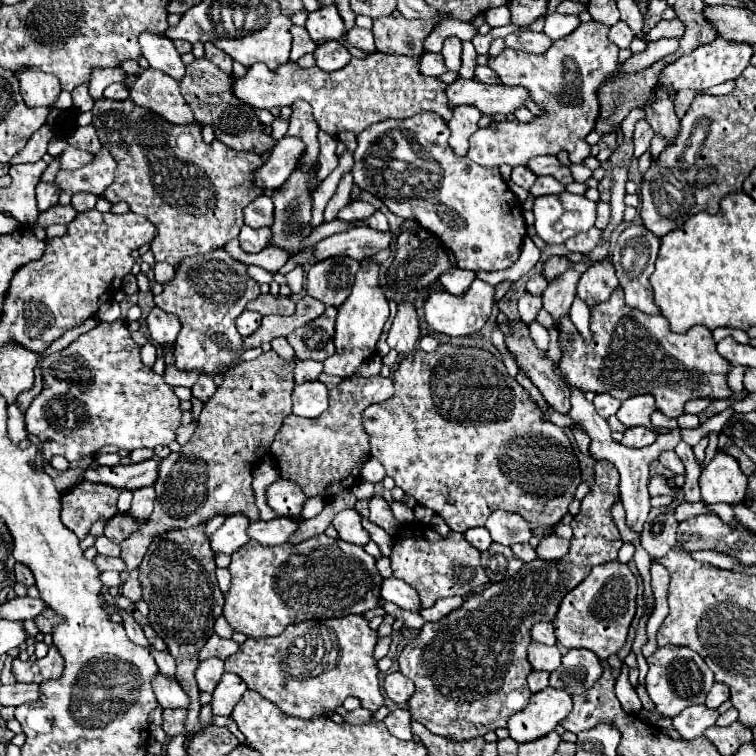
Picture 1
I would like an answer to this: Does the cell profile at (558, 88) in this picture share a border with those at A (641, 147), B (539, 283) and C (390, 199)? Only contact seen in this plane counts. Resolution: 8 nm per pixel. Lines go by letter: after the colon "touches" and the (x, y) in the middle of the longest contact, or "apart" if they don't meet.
A: apart
B: apart
C: touches (480, 164)

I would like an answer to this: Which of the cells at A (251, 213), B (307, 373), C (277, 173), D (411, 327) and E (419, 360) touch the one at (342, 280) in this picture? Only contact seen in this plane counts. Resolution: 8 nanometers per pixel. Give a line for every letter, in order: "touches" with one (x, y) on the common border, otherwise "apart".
A: apart
B: apart
C: apart
D: apart
E: apart

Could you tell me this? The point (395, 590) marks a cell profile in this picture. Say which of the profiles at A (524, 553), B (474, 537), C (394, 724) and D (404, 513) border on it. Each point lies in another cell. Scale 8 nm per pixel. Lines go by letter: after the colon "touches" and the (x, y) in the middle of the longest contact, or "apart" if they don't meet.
A: apart
B: apart
C: apart
D: apart

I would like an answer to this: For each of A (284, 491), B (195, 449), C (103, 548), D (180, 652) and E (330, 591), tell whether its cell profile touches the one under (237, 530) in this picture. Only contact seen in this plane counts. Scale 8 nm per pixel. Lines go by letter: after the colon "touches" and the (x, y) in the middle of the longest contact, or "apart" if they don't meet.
A: apart
B: touches (241, 514)
C: apart
D: touches (209, 546)
E: touches (240, 548)

